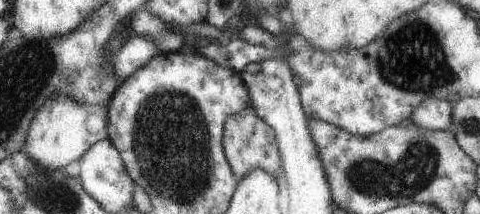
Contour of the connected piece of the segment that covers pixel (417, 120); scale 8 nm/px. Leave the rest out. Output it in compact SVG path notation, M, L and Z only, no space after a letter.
M428 97L415 106L409 122L424 130L449 130L451 125L451 102Z

